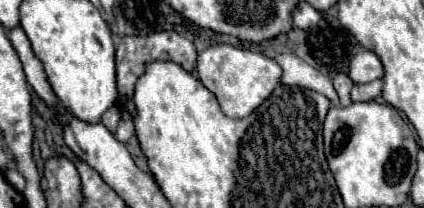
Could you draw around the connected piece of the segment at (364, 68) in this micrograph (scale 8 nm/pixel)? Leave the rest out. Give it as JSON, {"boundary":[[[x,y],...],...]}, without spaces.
{"boundary":[[[360,51],[354,55],[354,61],[350,61],[348,75],[354,83],[370,83],[374,79],[384,77],[384,67],[372,51]]]}

